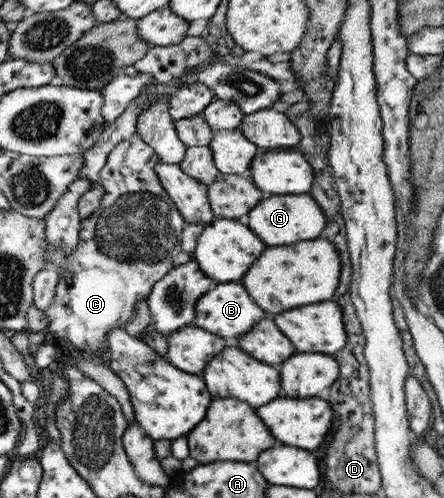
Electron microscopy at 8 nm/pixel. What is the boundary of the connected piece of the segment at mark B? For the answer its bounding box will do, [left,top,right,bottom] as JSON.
[193,282,265,341]

